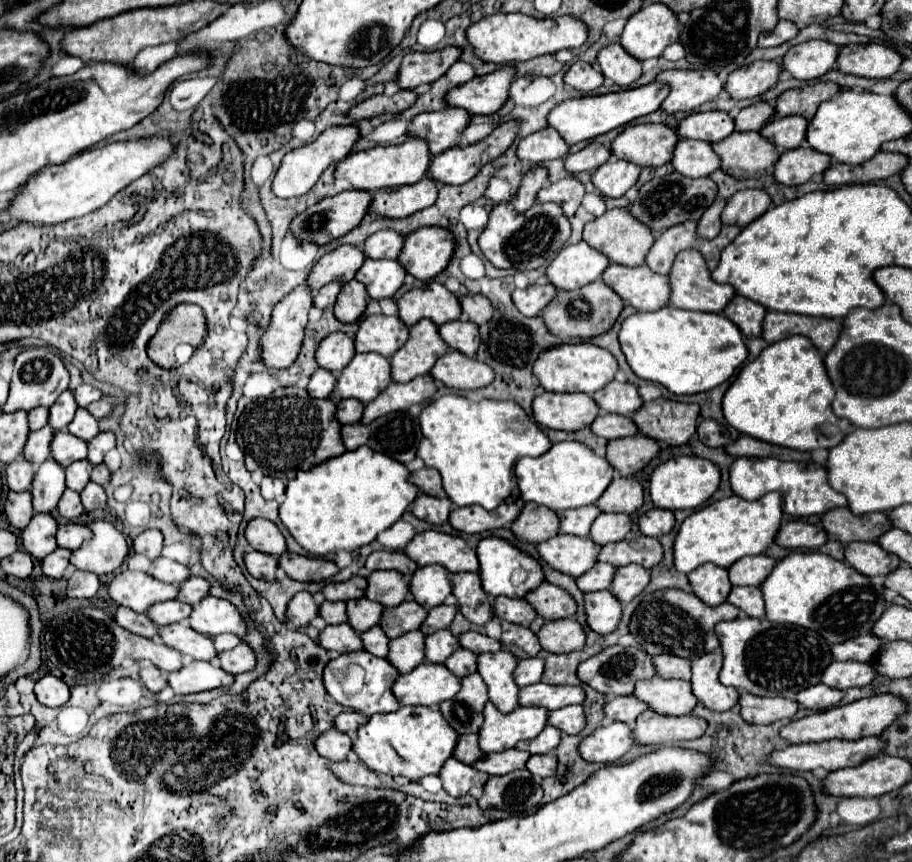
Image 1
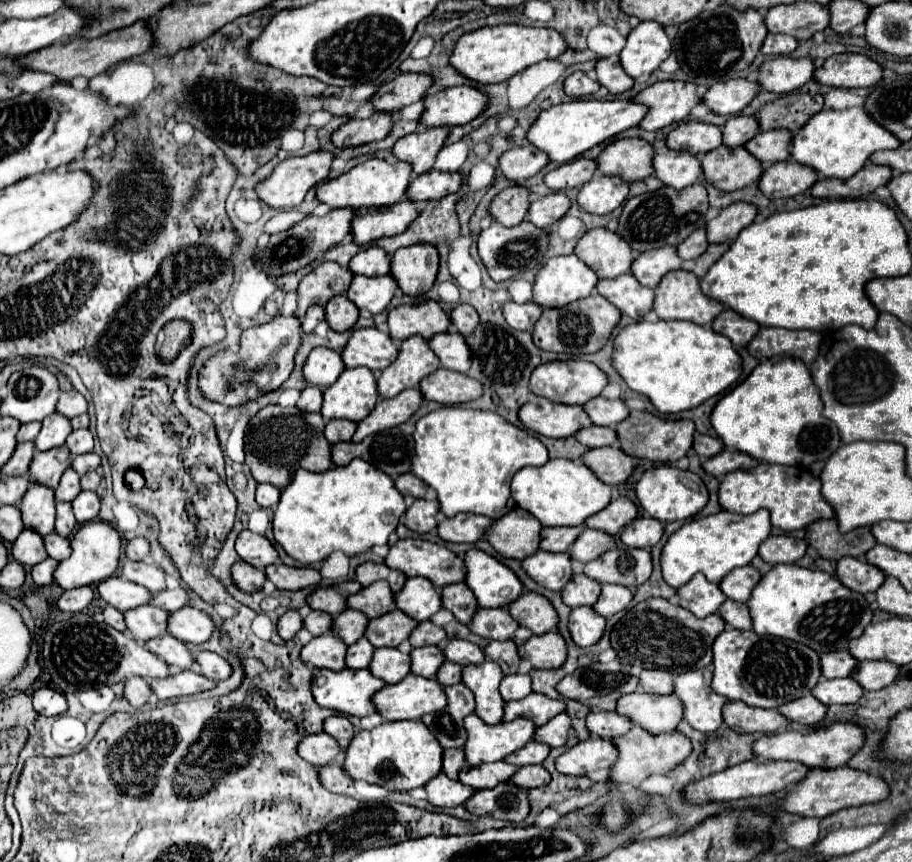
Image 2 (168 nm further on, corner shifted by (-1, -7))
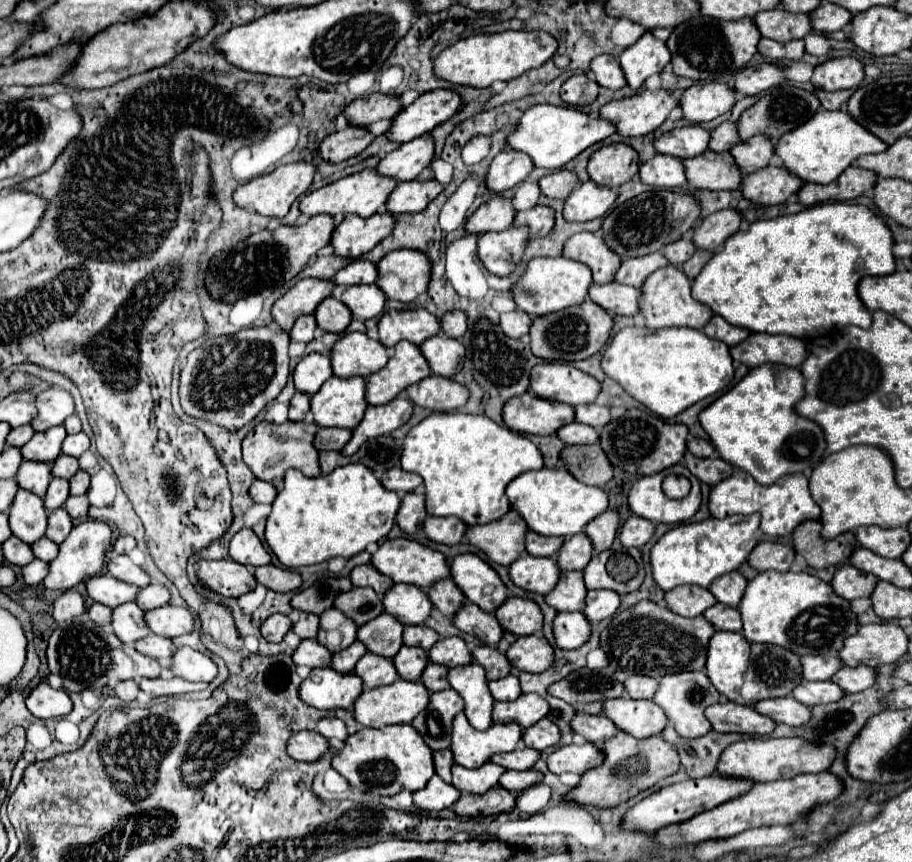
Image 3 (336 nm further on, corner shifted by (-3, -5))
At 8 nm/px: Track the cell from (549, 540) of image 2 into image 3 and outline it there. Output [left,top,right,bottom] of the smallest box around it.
[525,531,563,557]

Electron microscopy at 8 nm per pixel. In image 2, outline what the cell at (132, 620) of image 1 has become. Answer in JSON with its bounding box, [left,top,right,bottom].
[103,605,127,633]

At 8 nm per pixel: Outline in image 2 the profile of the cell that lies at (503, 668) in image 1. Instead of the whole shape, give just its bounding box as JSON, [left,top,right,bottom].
[463,661,503,725]

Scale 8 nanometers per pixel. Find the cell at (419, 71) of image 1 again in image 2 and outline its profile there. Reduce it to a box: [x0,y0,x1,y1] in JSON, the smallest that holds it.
[373,73,433,111]

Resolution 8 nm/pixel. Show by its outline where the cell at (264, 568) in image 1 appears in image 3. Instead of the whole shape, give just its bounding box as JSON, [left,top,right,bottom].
[197,559,257,599]

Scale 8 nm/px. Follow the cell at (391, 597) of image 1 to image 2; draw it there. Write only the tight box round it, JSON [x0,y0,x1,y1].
[347,581,395,619]

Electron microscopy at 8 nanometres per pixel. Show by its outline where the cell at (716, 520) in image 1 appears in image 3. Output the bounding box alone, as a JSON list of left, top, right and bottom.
[651,515,759,591]

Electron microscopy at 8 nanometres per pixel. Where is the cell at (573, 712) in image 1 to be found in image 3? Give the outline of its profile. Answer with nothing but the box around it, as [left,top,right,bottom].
[521,717,559,751]

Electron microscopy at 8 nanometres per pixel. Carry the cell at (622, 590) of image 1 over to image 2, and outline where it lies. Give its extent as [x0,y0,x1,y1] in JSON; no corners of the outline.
[593,583,635,617]

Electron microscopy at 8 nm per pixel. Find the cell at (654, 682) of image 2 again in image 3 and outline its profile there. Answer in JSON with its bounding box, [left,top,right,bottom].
[623,675,657,699]

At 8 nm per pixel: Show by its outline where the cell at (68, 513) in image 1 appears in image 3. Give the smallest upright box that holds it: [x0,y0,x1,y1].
[45,507,73,545]

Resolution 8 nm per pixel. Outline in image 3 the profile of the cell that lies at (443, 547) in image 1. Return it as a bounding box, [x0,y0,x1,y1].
[371,539,449,589]

